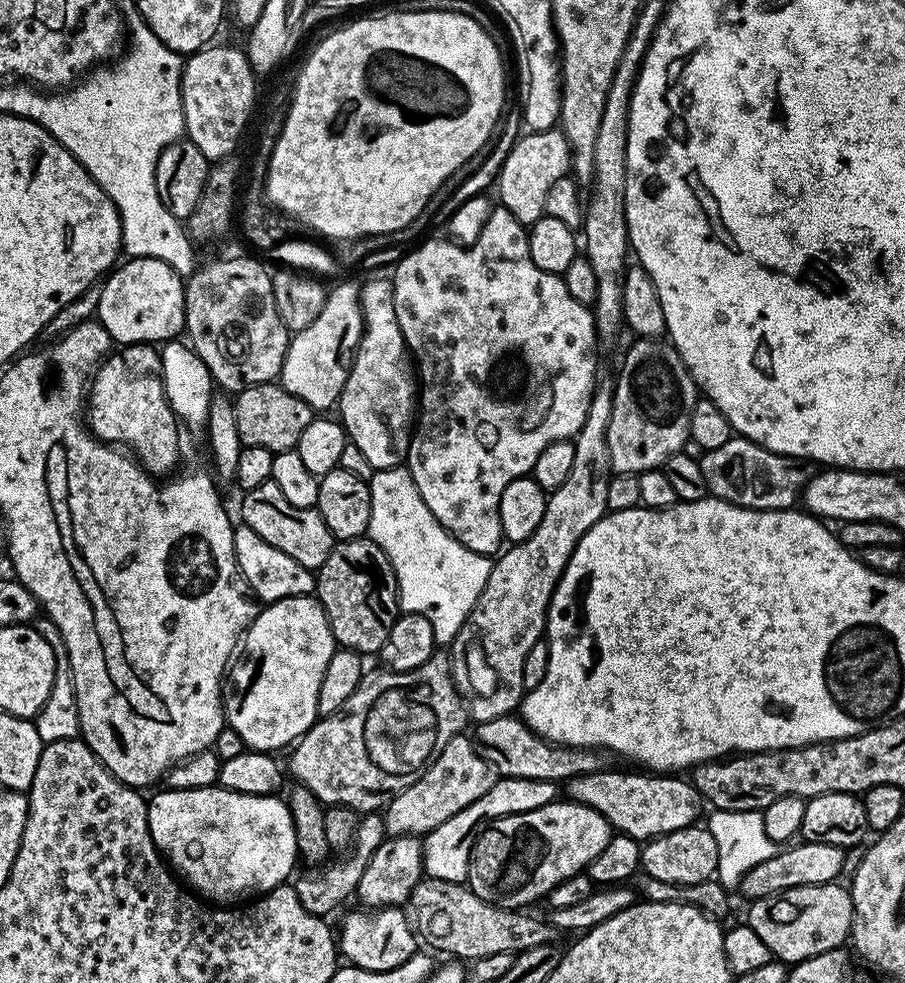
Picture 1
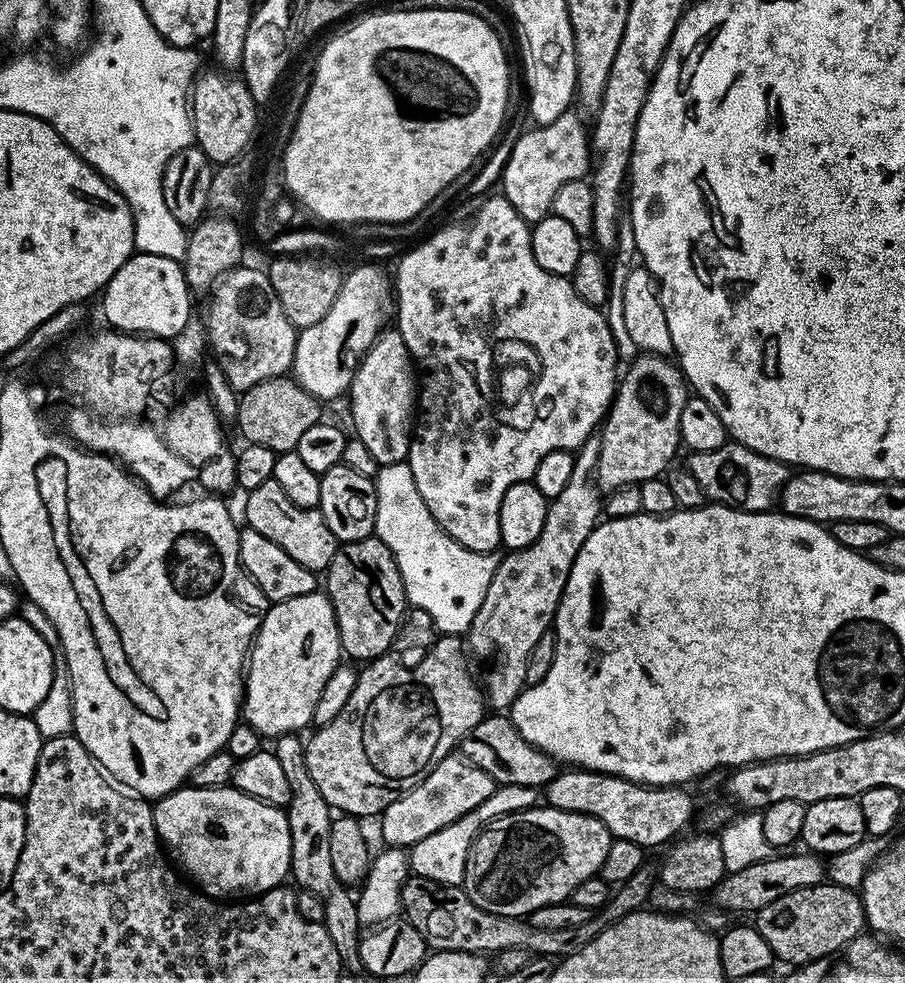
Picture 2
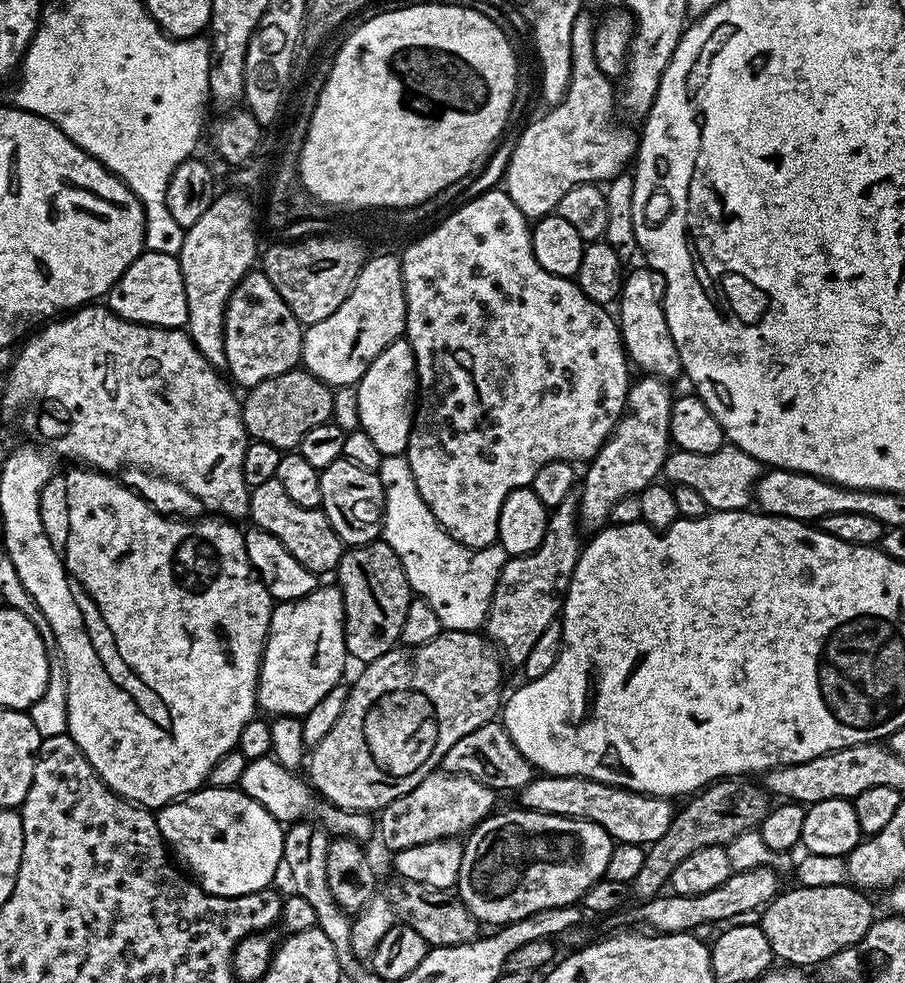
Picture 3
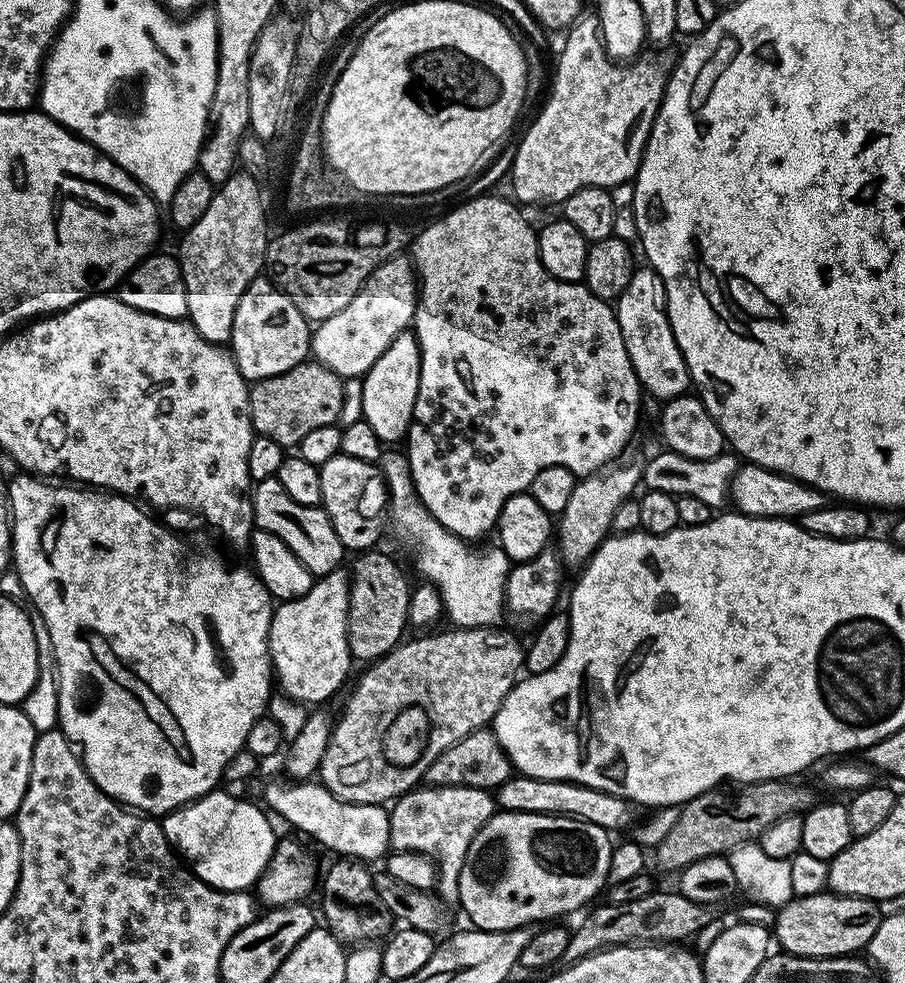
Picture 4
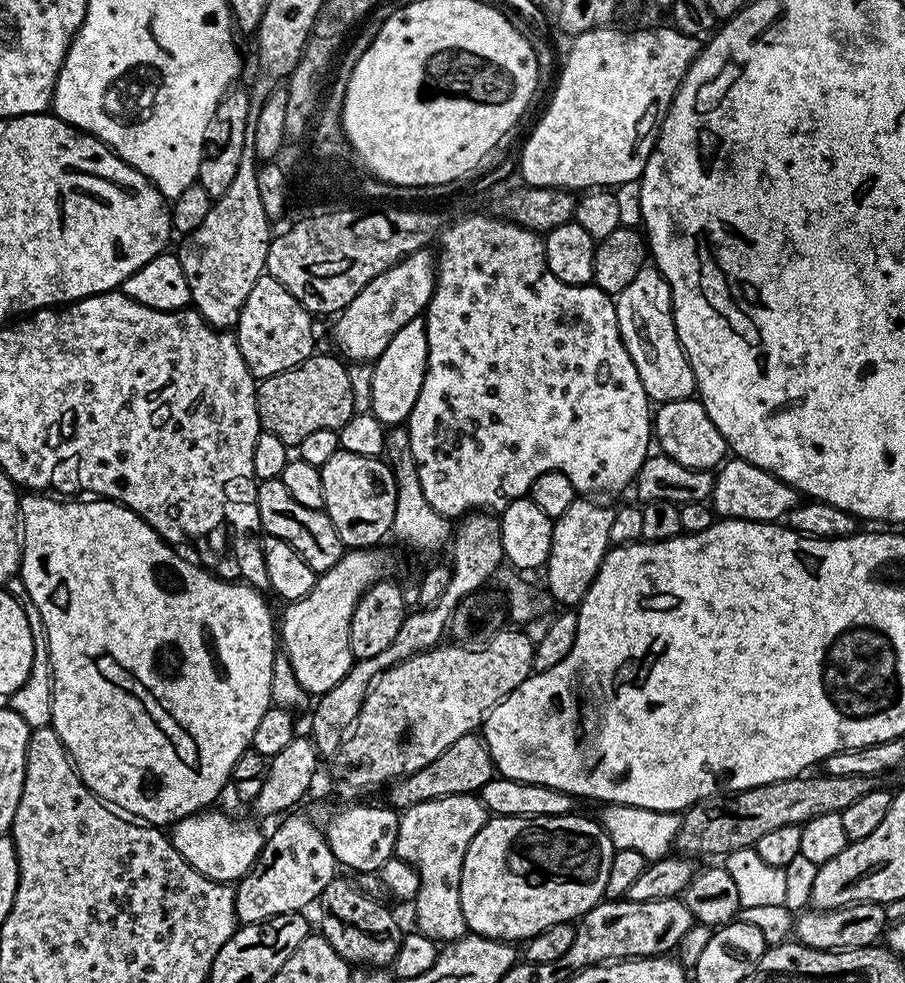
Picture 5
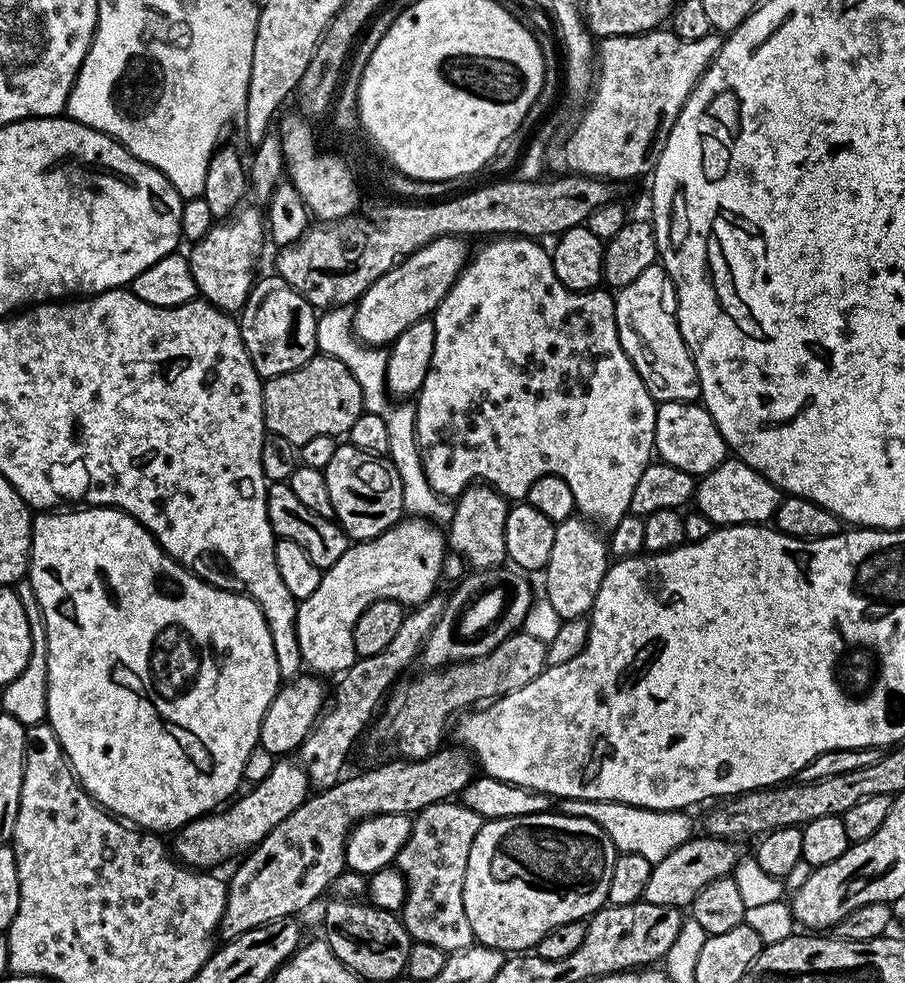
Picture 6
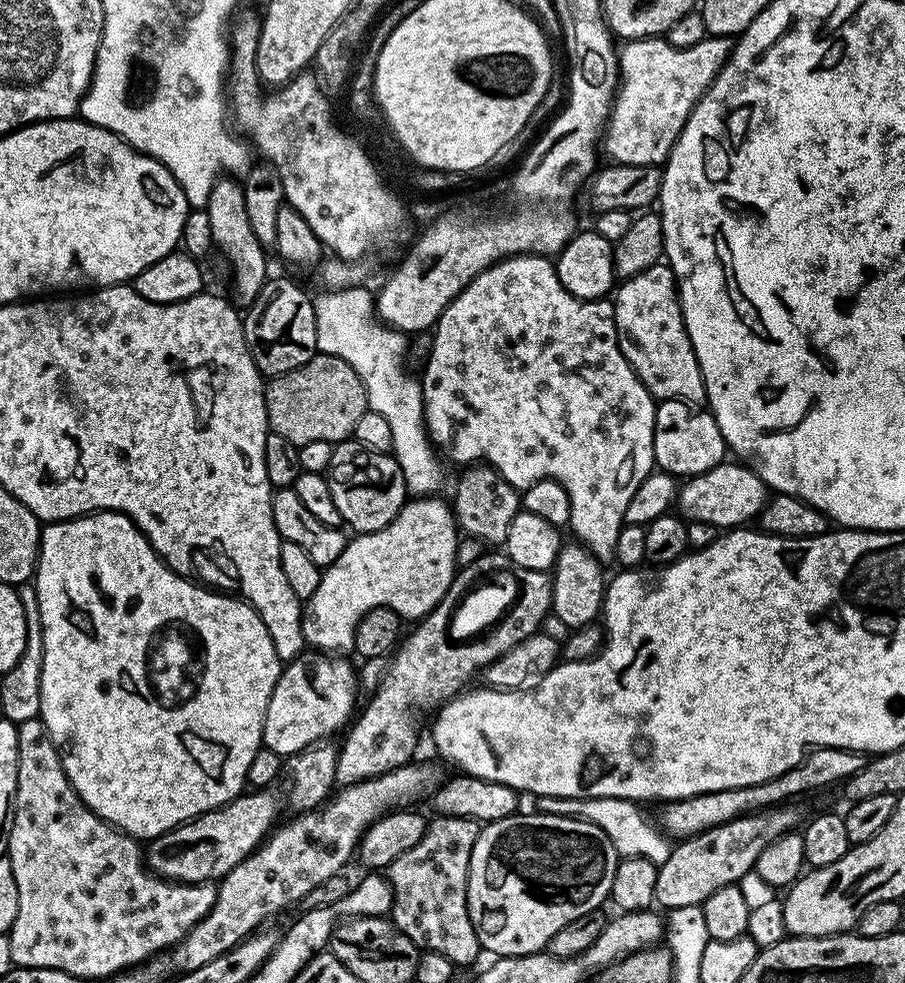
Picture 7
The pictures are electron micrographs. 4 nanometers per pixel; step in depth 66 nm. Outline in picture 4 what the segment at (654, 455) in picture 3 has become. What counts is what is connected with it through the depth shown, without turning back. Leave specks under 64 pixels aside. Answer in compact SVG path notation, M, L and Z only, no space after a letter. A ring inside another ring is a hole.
M639 463L616 467L609 466L599 472L593 472L590 476L577 479L574 494L570 494L570 499L566 501L566 510L558 513L558 523L554 532L558 540L560 536L558 548L569 569L579 569L588 563L588 559L596 553L600 543L607 540L612 532L614 513L618 511L618 506L630 499L636 487L641 487L642 468Z

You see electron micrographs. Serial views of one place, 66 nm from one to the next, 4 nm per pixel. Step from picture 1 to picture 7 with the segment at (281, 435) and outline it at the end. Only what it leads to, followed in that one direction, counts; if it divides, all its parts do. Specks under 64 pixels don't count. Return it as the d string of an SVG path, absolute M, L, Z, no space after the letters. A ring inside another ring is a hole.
M325 352L294 370L271 377L264 386L264 401L269 429L297 446L306 442L330 442L335 446L355 433L358 418L370 410L366 386L354 374L354 366Z

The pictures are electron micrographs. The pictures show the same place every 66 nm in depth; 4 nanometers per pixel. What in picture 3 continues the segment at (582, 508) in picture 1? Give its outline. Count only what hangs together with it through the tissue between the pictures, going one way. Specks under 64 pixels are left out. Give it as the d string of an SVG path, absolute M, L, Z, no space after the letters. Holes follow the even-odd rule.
M570 495L549 511L546 534L542 534L539 546L525 556L511 557L502 566L488 607L486 635L497 649L502 650L503 659L509 665L523 666L526 654L530 654L534 642L538 642L542 630L557 623L564 607L564 595L568 593L570 578L582 551L580 535L578 500L575 495Z

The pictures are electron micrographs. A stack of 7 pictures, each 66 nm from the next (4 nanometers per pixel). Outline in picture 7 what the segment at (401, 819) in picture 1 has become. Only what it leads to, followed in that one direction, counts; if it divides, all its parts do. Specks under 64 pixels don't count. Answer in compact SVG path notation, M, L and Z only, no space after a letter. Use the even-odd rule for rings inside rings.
M437 815L435 819L428 820L428 829L426 834L422 834L422 842L406 850L406 854L398 854L398 858L394 858L394 862L386 869L394 894L390 919L395 928L406 934L406 938L410 938L410 942L414 942L424 952L442 954L450 958L453 966L472 964L482 956L482 949L468 913L468 871L470 854L474 850L474 842L478 842L481 825L470 818L457 816Z

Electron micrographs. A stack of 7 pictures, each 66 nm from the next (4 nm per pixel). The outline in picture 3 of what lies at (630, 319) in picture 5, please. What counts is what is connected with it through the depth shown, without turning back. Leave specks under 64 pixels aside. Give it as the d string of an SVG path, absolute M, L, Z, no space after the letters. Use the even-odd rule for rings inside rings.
M641 266L627 273L624 287L620 290L618 301L618 323L620 338L624 341L624 350L629 361L641 369L641 373L649 376L659 376L665 382L672 382L681 375L680 355L678 346L674 346L674 338L670 334L670 326L666 322L664 302L662 299L662 284L657 273L647 266Z

